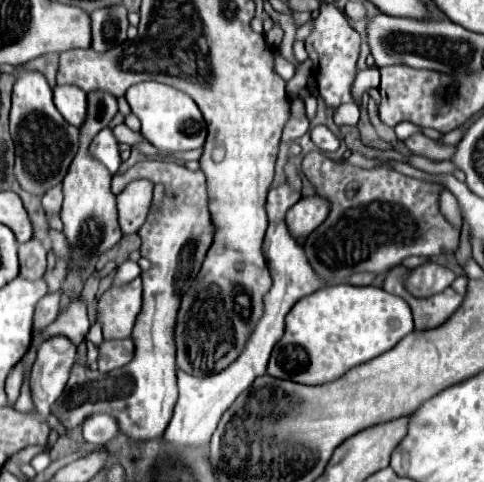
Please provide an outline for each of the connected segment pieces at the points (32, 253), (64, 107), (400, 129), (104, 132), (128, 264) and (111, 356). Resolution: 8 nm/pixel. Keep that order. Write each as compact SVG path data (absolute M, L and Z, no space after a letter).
M31 239L19 245L19 277L23 279L41 279L47 267L47 251L37 239Z
M57 85L53 89L53 103L67 123L81 127L87 115L87 93L75 85Z
M403 121L403 123L399 123L399 125L395 127L395 133L397 133L397 137L399 137L401 141L405 141L407 137L411 137L411 135L415 135L415 133L421 133L421 127L419 127L419 125L413 125L413 123L409 123L409 121Z
M111 127L101 129L101 131L93 137L89 151L91 151L91 155L93 155L95 159L99 159L109 171L117 173L117 169L119 169L119 165L121 165L121 157L119 157L117 139L113 137Z
M125 261L123 265L117 267L113 285L125 285L125 283L133 281L133 279L139 277L139 275L141 275L141 267L139 267L135 261Z
M121 339L121 341L105 341L99 347L99 371L109 373L113 369L119 369L127 365L133 359L133 341Z

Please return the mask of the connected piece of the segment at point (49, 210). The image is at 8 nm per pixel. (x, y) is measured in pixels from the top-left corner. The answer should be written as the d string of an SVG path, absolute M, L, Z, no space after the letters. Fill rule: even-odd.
M57 185L57 187L53 187L53 191L45 193L45 197L41 199L41 205L45 209L47 219L51 219L51 215L59 215L61 213L61 201L63 201L61 185Z

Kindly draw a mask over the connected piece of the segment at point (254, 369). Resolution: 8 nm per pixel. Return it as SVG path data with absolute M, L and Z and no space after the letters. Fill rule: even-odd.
M281 185L277 189L269 189L267 195L267 215L269 215L269 229L265 235L263 243L263 255L267 259L271 277L273 277L273 287L265 295L265 315L257 323L253 335L249 337L243 353L235 363L231 363L227 369L221 373L209 375L209 377L193 377L187 375L185 371L177 371L177 387L179 387L179 399L173 411L173 419L169 427L165 429L165 439L181 445L181 447L207 447L213 431L217 429L217 423L221 415L231 407L231 403L253 383L255 377L265 375L267 361L271 355L273 345L281 339L281 333L285 329L285 315L289 309L305 295L311 295L313 291L321 289L323 285L331 283L329 279L319 277L309 261L305 259L305 251L301 245L289 235L287 225L285 225L285 213L289 207L293 207L301 199L301 193L293 191L289 185Z

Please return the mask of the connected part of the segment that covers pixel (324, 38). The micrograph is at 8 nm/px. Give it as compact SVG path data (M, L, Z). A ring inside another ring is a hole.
M329 3L321 5L321 13L315 19L313 33L305 39L305 47L313 61L313 75L319 85L319 95L327 95L325 101L331 107L349 103L351 101L351 85L355 79L355 63L357 63L359 47L361 47L361 37L335 5L329 5Z

